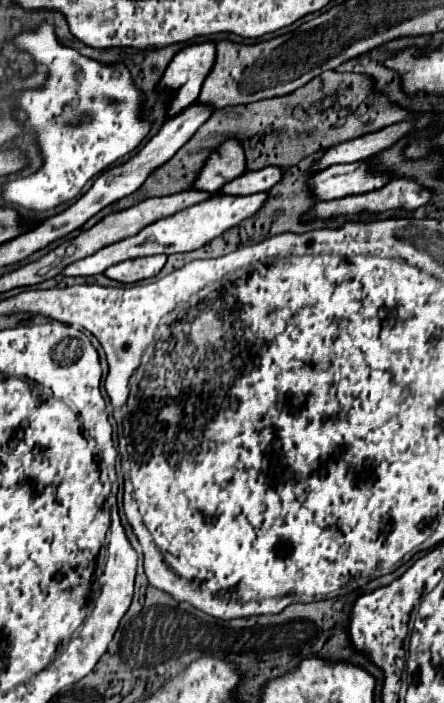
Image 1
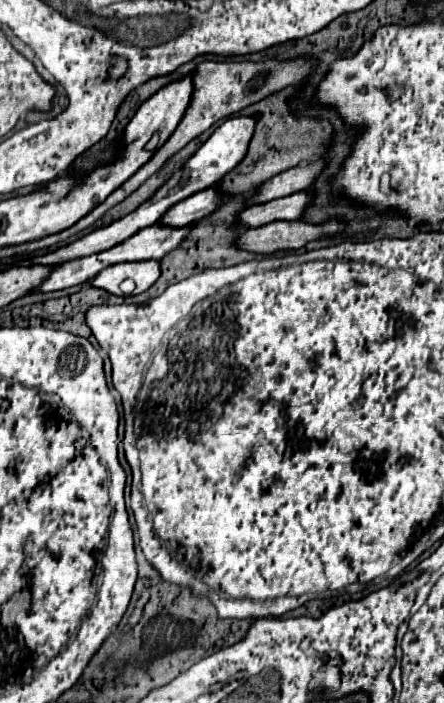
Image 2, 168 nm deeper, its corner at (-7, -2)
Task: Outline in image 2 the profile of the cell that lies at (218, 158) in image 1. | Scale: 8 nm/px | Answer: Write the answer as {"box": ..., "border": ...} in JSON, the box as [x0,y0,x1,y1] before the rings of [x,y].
{"box":[22,117,254,265],"border":[[[232,117],[232,119],[226,119],[212,135],[210,139],[188,159],[188,163],[178,171],[174,173],[174,177],[170,177],[158,191],[154,197],[150,197],[144,205],[140,205],[134,213],[128,213],[126,217],[106,225],[106,227],[100,227],[88,235],[84,235],[82,239],[66,245],[66,247],[60,247],[52,253],[46,253],[46,255],[40,255],[40,257],[34,257],[30,261],[24,261],[22,265],[28,265],[28,263],[42,263],[42,265],[56,265],[56,263],[64,263],[64,261],[70,261],[70,259],[78,259],[78,257],[86,257],[86,255],[92,255],[92,253],[100,253],[102,249],[110,249],[114,245],[118,245],[120,241],[132,237],[134,233],[138,233],[140,229],[148,227],[148,225],[154,225],[156,221],[162,219],[162,215],[176,203],[188,199],[190,195],[198,193],[198,191],[204,191],[212,185],[216,185],[218,181],[222,181],[248,153],[248,145],[250,145],[250,139],[254,135],[254,121],[250,117]]]}

